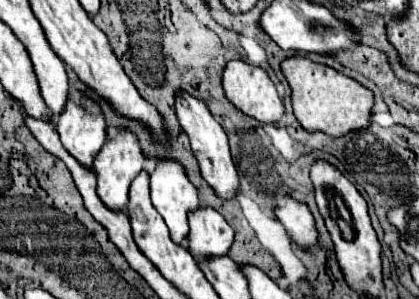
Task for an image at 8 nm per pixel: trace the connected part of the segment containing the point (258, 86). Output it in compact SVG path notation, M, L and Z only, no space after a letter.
M233 59L227 63L225 71L223 71L223 89L227 99L239 107L245 115L255 117L261 123L277 123L281 119L281 115L285 113L285 107L277 95L275 83L271 81L271 77L267 75L267 71L259 65L251 65L245 63L241 59Z

